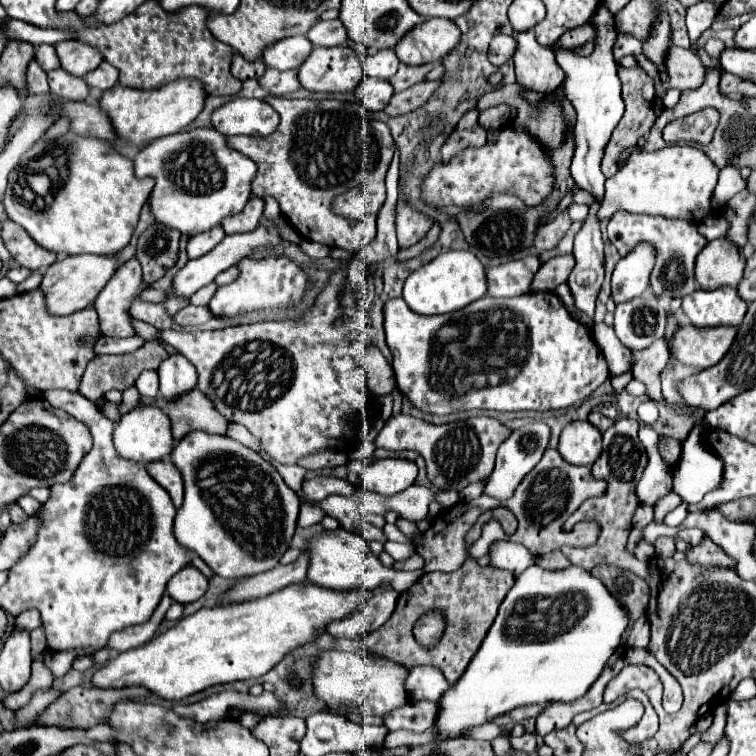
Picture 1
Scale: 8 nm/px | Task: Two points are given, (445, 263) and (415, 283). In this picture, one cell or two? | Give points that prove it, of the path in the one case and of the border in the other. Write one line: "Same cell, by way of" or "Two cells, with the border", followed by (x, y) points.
Same cell, by way of (413, 282)

